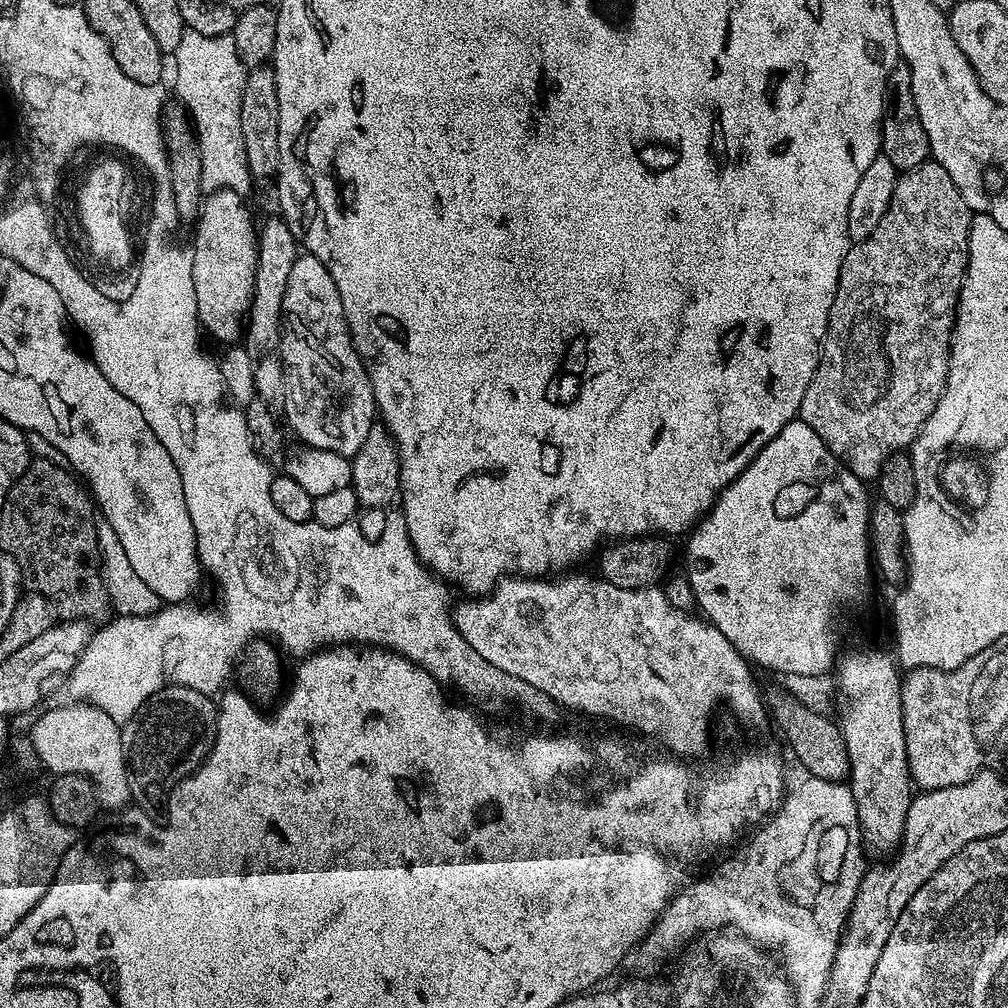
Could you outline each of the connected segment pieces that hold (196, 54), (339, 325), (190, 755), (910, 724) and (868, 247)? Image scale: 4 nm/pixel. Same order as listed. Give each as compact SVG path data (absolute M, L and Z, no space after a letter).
M185 30L182 42L178 42L174 53L176 59L176 96L186 109L192 127L196 130L196 141L200 147L202 158L202 188L208 195L220 189L234 190L246 196L254 183L250 166L246 162L246 150L242 146L242 90L246 69L244 63L238 58L238 46L234 46L231 34L226 36L211 36Z
M307 254L297 255L294 270L290 270L290 282L286 286L284 315L280 333L280 360L286 374L286 394L284 395L283 415L288 415L287 427L301 436L303 443L310 448L334 450L334 454L353 457L366 442L372 425L377 423L378 413L374 390L370 386L368 372L356 348L352 345L352 335L348 333L348 323L342 310L342 298L330 270L318 262L318 258Z
M163 688L147 700L130 719L123 721L120 737L122 754L128 767L128 785L132 791L131 799L137 805L149 806L155 800L163 801L167 793L175 788L179 780L184 780L199 768L208 757L212 743L216 741L216 709L213 697L198 694L189 688Z
M980 652L974 654L974 658L970 658L960 668L955 668L953 672L943 672L937 668L914 668L911 669L903 677L900 685L900 697L902 698L902 718L904 719L904 737L906 738L906 754L908 755L908 775L912 777L912 783L917 789L929 792L930 790L938 790L939 788L945 788L946 786L958 786L962 782L966 782L970 778L974 778L974 774L985 771L980 762L980 756L978 756L978 750L974 744L968 744L968 722L966 722L966 702L968 702L968 678L972 678L976 674L976 664L980 664L982 658L980 658Z
M929 158L922 166L897 175L894 195L890 197L890 206L886 214L882 214L882 222L878 222L870 238L855 241L849 247L846 258L842 262L838 290L834 294L834 302L830 306L828 315L828 329L824 335L824 342L820 346L820 361L810 386L806 386L806 394L802 398L798 416L806 422L806 426L810 426L810 430L814 430L814 434L818 434L818 438L822 438L822 442L826 442L830 451L860 480L875 481L888 458L895 452L911 449L922 426L926 426L926 418L934 414L934 406L938 406L938 398L942 398L952 353L952 328L956 324L956 304L960 300L964 275L968 269L968 239L973 215L972 209L966 206L966 198L958 194L958 186L954 186L950 174L946 174L946 170L939 162Z

